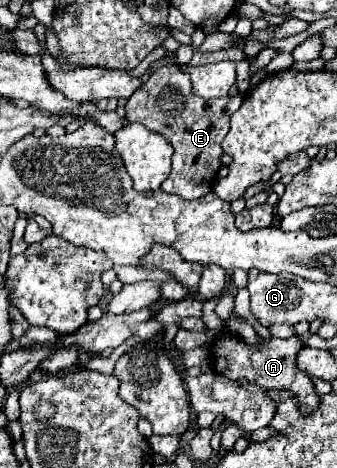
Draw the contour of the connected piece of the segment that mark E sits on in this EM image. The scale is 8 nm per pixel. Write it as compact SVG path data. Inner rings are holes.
M167 64L157 68L147 82L139 90L127 98L125 112L129 122L141 122L149 130L165 136L171 142L175 156L173 156L173 170L169 178L161 184L161 190L167 194L177 194L185 200L195 200L207 192L199 192L215 184L217 170L221 166L221 140L229 130L229 118L233 112L239 110L243 102L241 94L225 96L225 98L197 98L193 94L193 84L189 74L181 70L177 64Z

